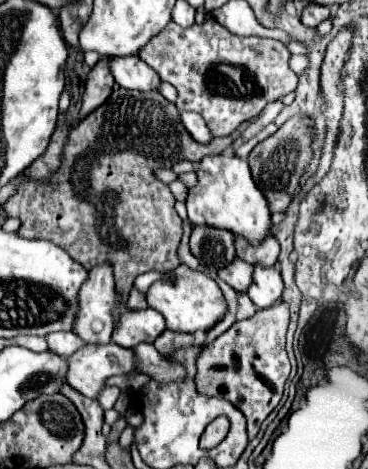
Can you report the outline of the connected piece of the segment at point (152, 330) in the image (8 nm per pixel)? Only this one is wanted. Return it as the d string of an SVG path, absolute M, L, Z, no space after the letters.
M153 308L123 310L113 330L113 342L123 348L135 348L139 342L155 342L165 330L165 320Z

